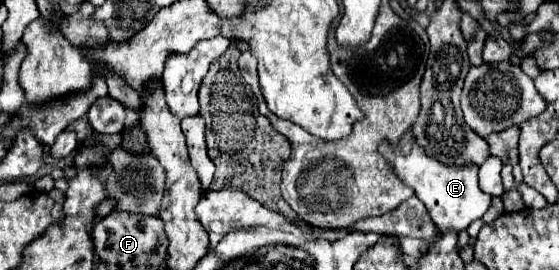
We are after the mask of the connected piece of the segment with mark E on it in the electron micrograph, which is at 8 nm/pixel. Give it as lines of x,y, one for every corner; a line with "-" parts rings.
406,133
400,143
396,147
384,143
380,145
380,153
384,157
388,157
388,161
392,163
396,175
416,191
416,197
424,203
424,207
428,209
430,219
434,221
434,225
446,233
446,231
464,231
468,229
468,225
474,219
480,219
486,209
490,207
490,195
482,193
478,187
478,169
476,167
444,167
442,163
434,161
432,157
428,157
418,145
416,141
412,141
412,135

